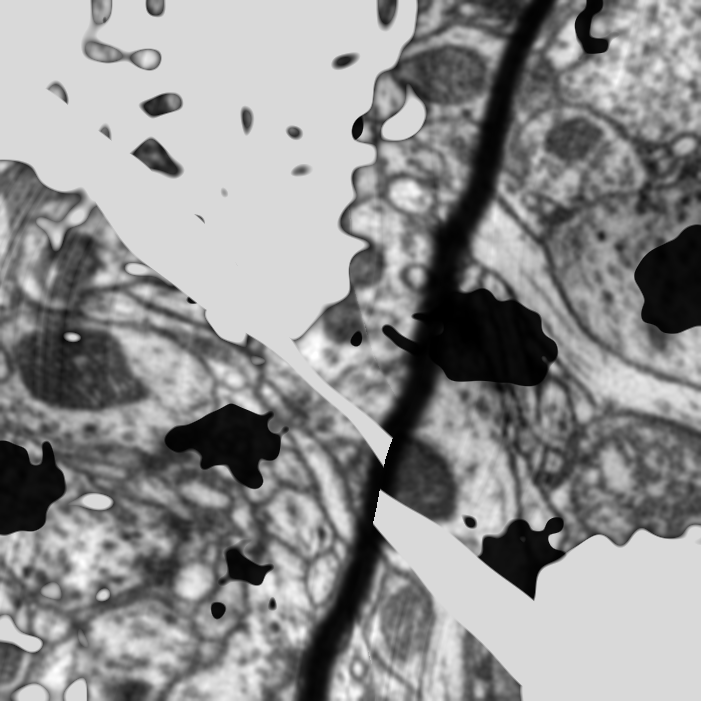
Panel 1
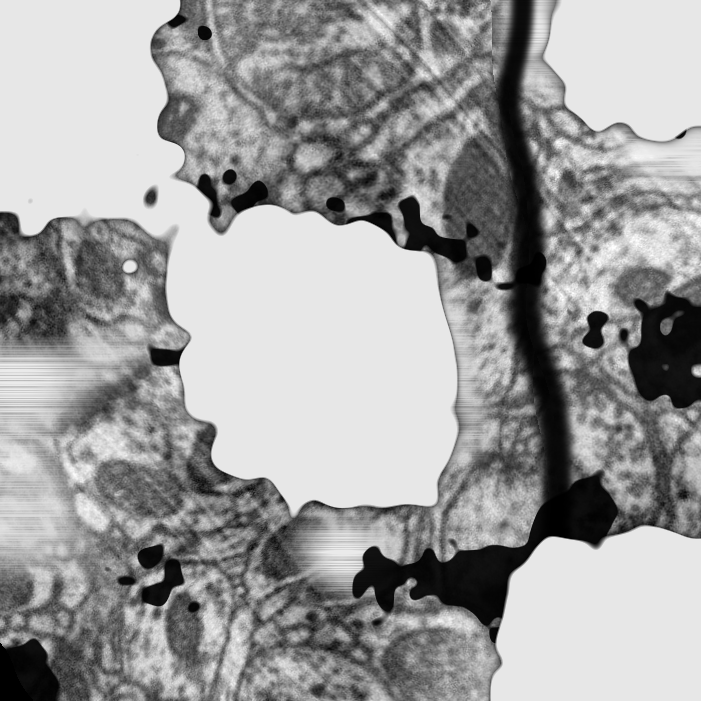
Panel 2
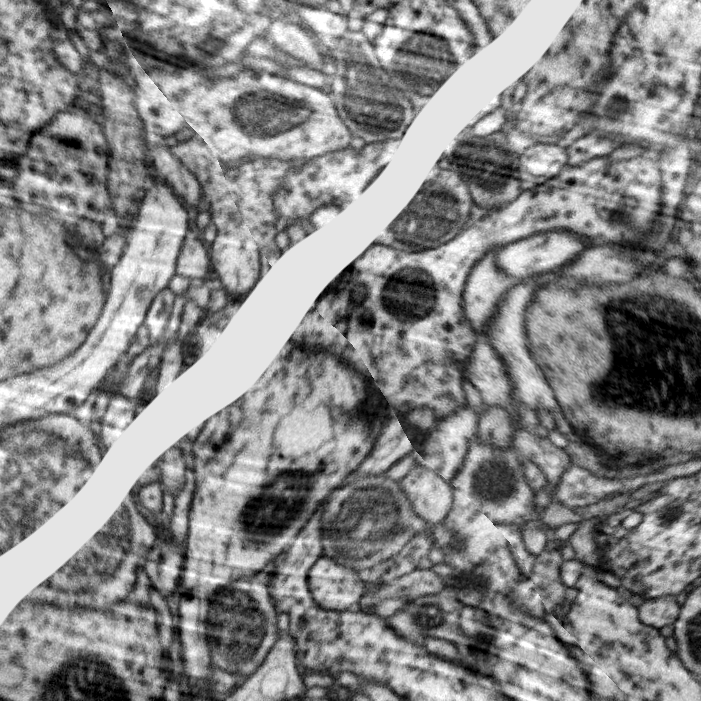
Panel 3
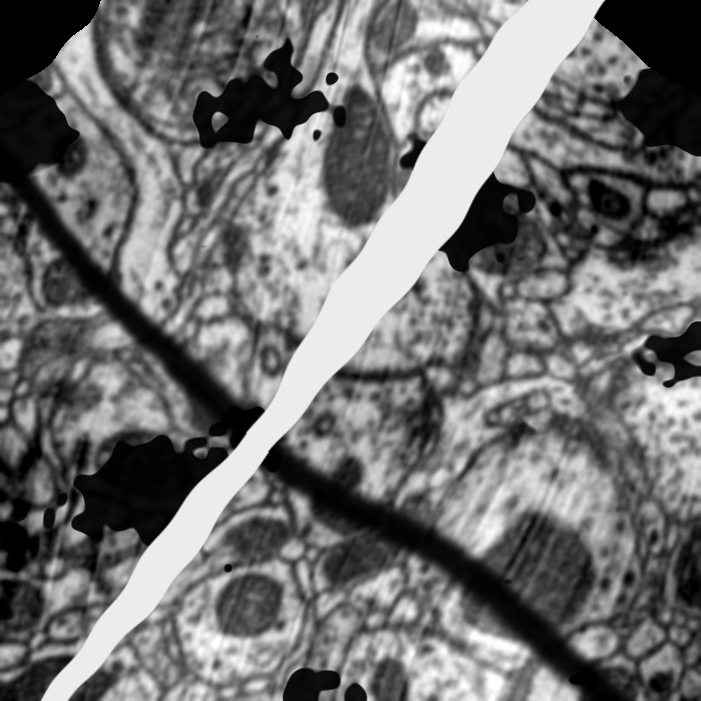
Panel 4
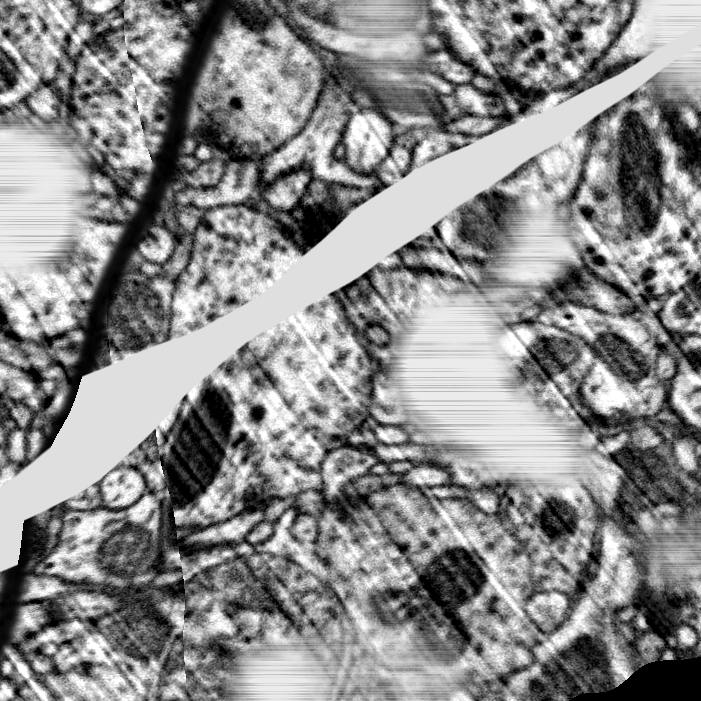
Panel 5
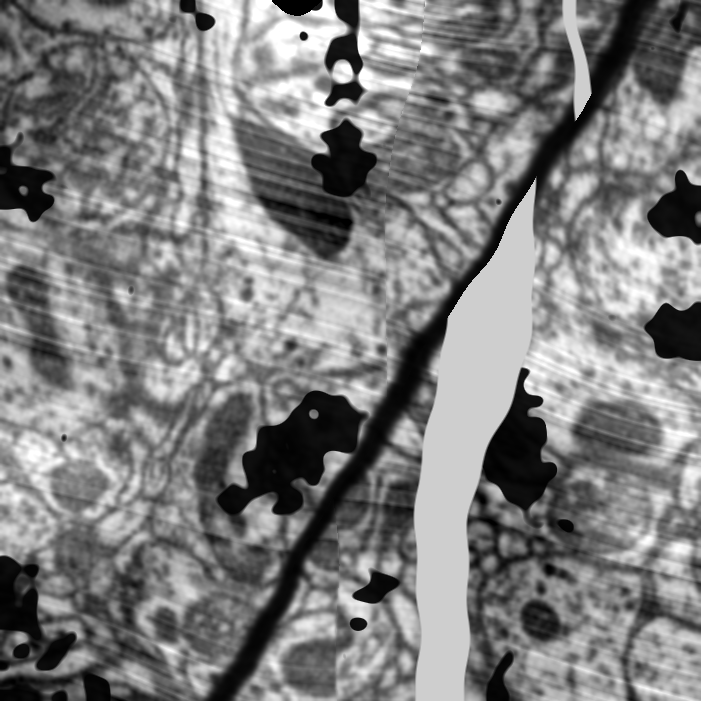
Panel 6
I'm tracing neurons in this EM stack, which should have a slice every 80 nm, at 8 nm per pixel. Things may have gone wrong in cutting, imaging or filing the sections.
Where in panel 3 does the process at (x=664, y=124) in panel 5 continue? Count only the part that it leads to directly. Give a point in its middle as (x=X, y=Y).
(x=426, y=48)

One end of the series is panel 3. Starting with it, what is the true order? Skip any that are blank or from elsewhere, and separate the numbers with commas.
3, 1, 4, 6, 2, 5

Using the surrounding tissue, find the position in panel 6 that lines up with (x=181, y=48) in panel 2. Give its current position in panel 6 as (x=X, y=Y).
(x=1, y=228)

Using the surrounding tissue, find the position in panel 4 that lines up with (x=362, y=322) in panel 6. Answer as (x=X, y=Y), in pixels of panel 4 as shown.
(x=398, y=340)

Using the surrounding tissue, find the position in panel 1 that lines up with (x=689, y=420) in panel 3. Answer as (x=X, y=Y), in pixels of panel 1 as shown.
(x=75, y=412)

